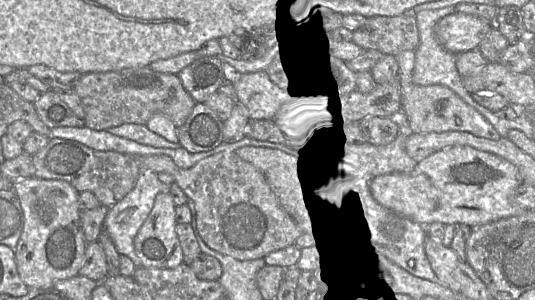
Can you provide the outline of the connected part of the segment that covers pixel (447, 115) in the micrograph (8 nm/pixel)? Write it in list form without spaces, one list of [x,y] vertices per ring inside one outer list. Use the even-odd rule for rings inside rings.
[[[403,51],[395,56],[398,64],[398,81],[401,89],[401,109],[406,116],[412,134],[467,132],[476,137],[498,140],[499,133],[476,110],[464,103],[444,85],[416,85],[412,81],[415,51]]]

